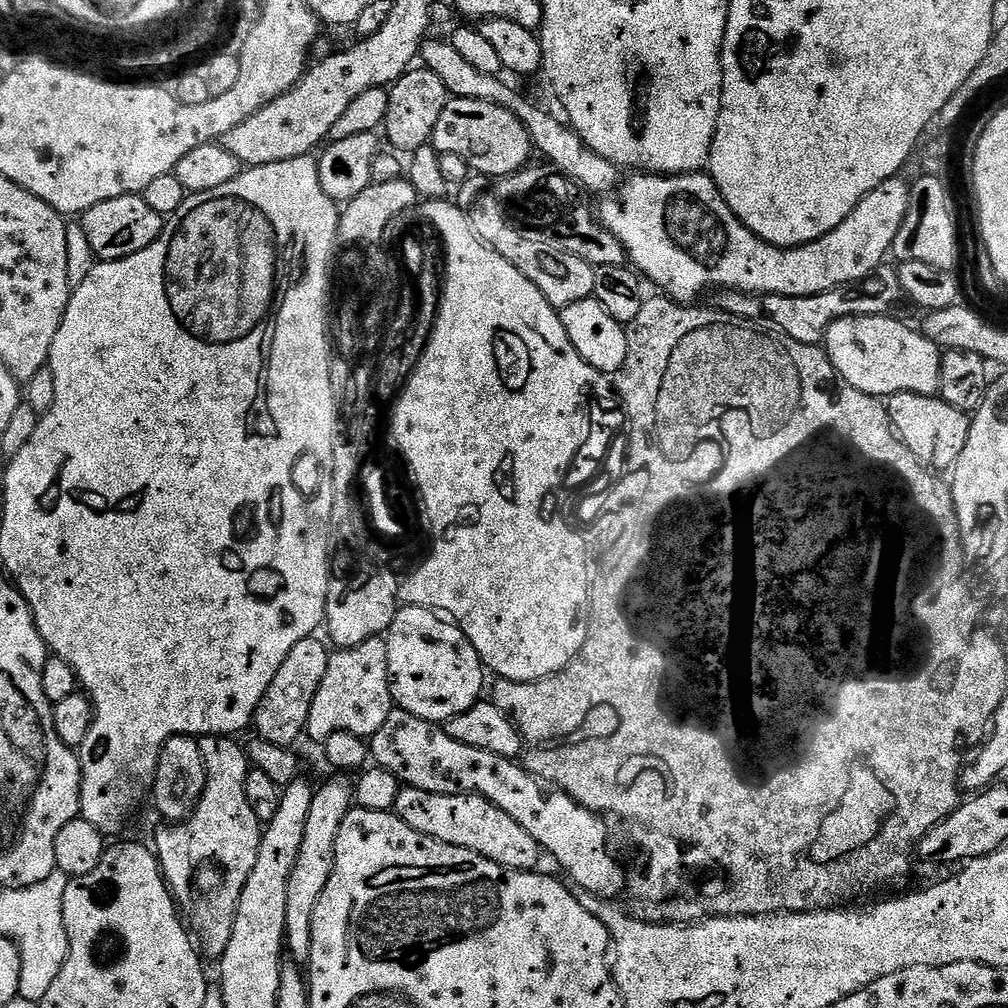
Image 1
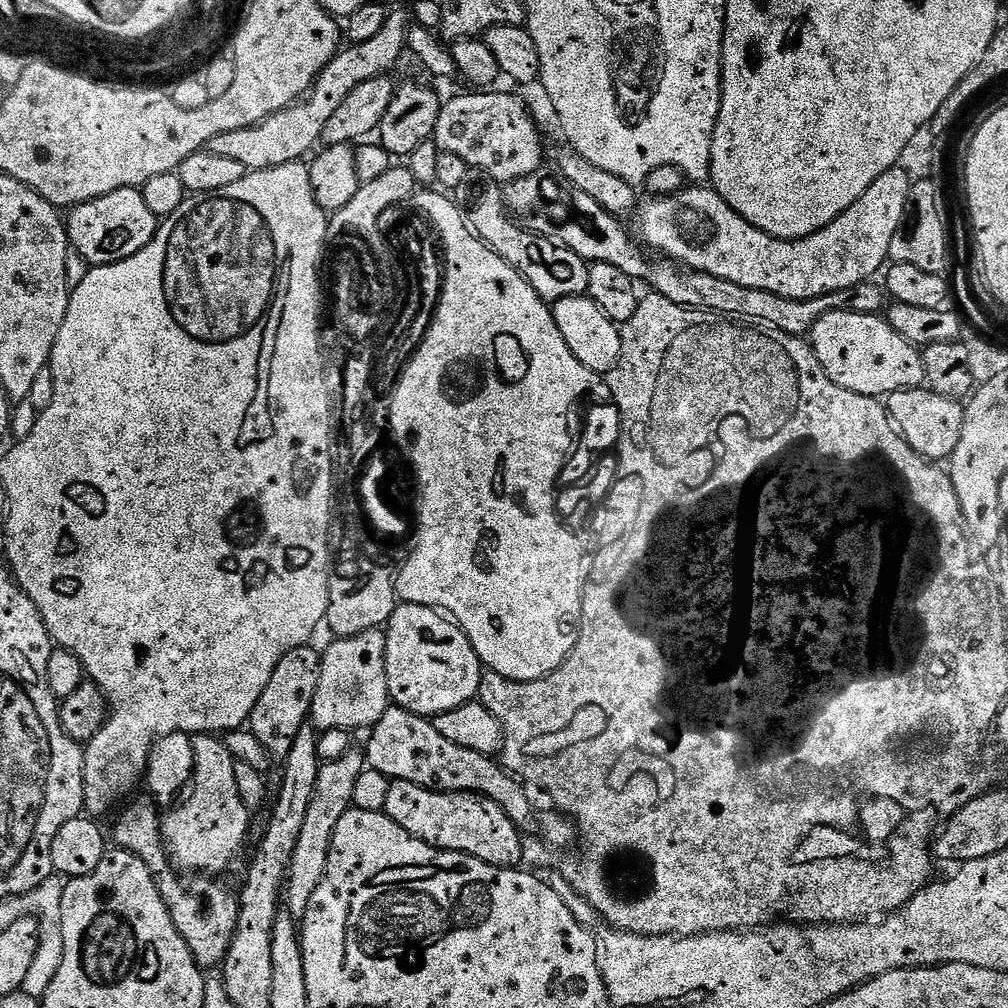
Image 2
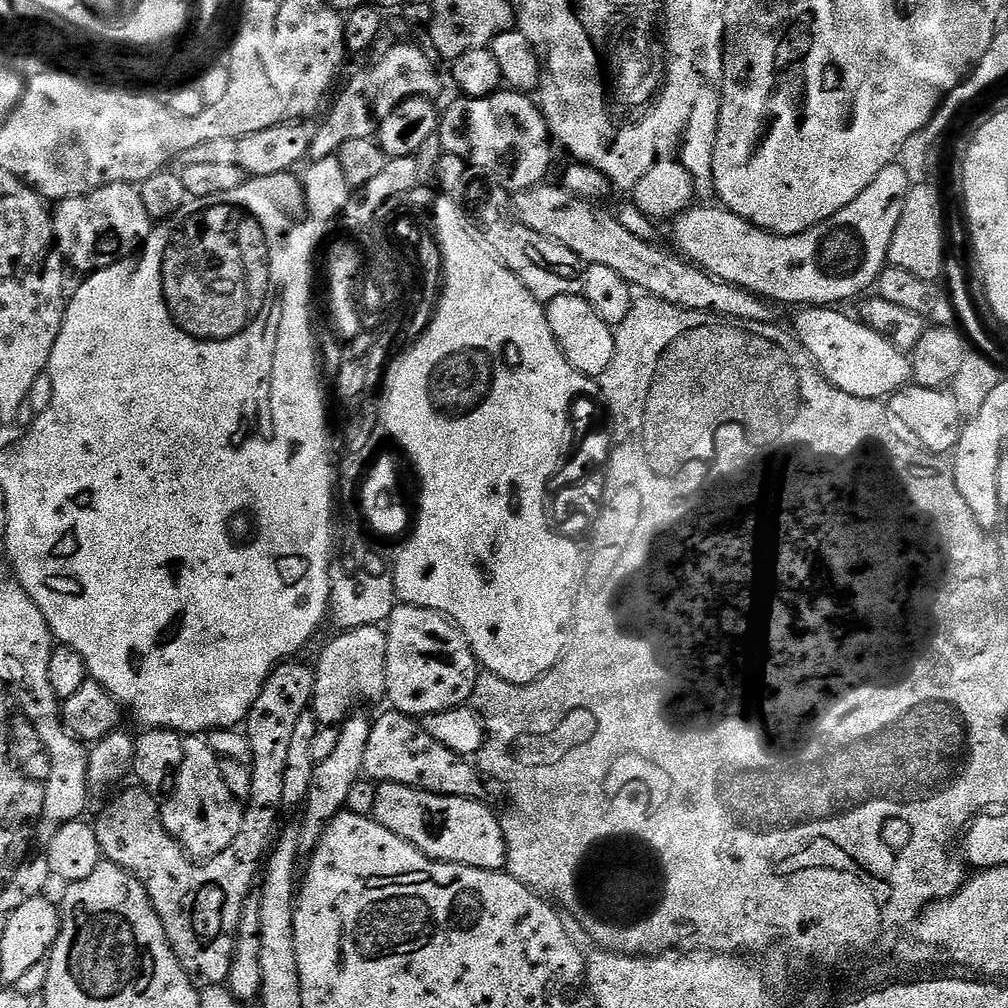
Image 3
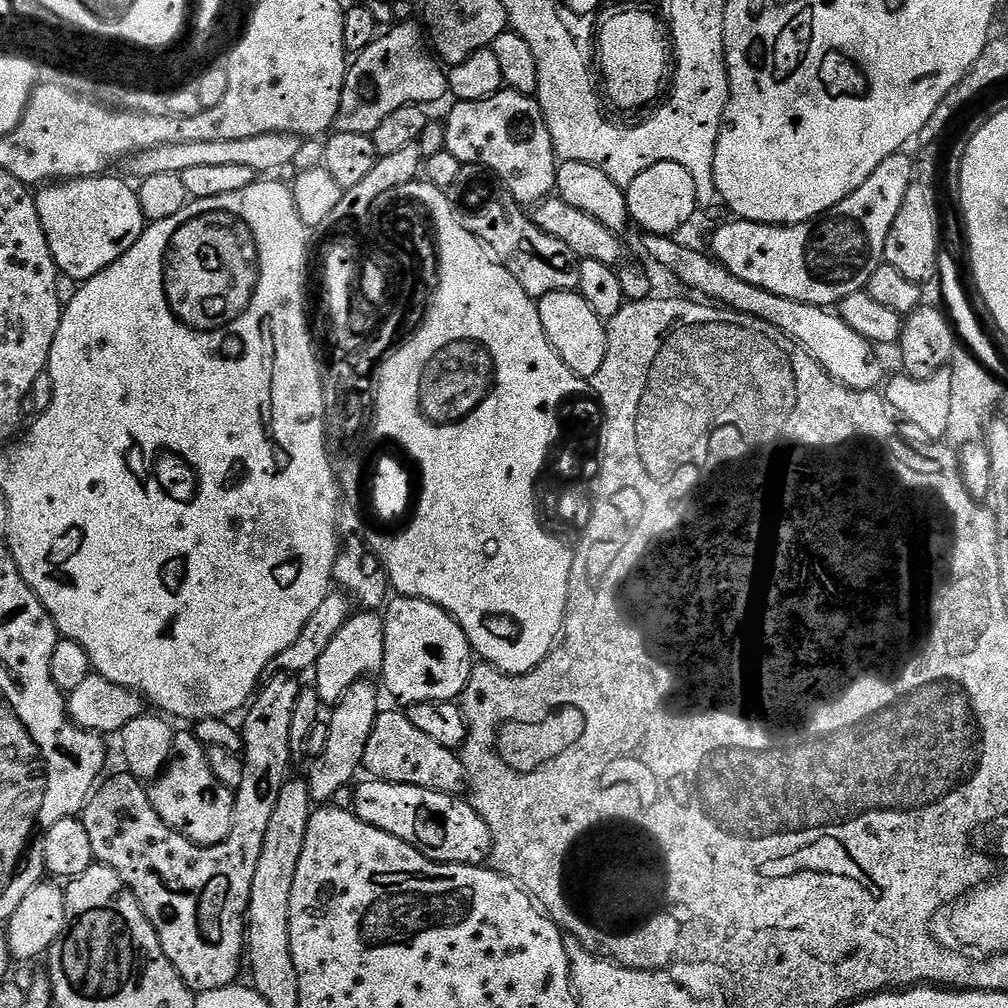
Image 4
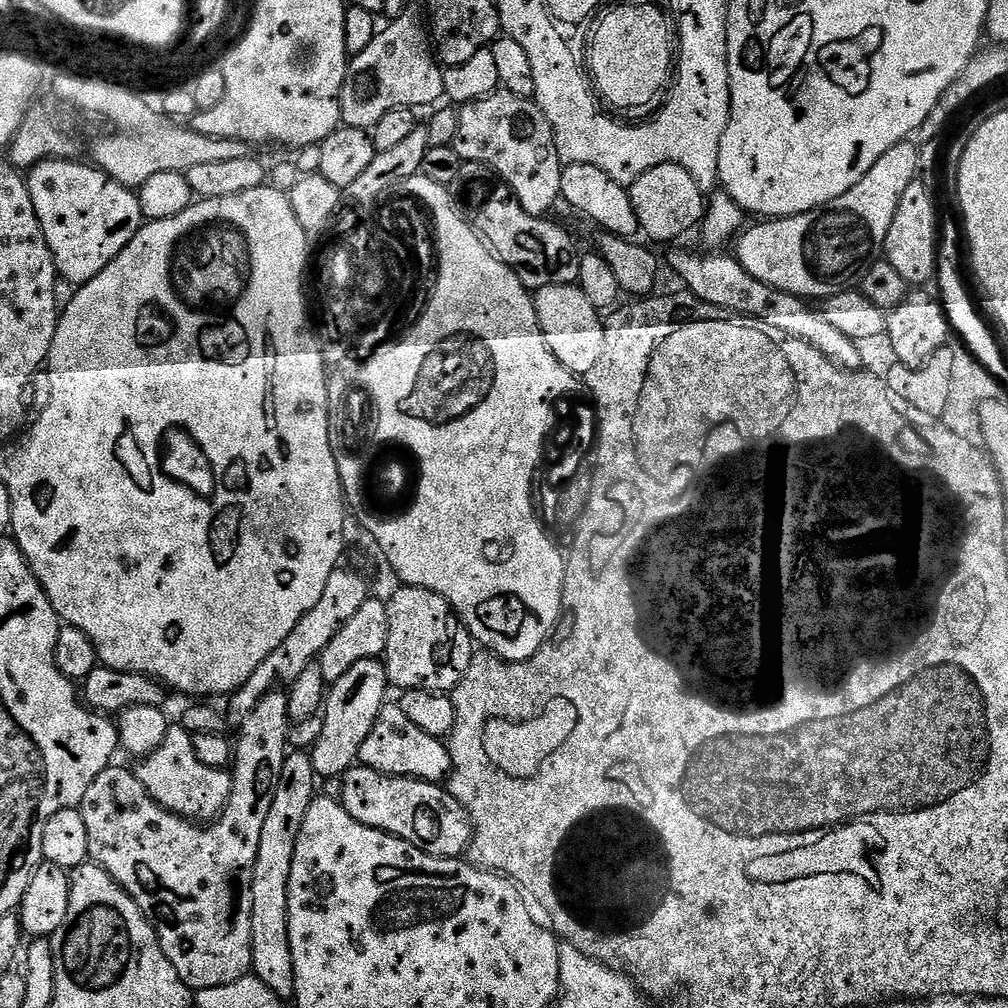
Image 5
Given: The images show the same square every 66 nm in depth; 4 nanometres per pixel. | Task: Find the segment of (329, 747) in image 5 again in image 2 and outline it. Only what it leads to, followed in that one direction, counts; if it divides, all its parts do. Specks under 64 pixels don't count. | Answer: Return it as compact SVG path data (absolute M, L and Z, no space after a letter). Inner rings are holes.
M353 750L342 754L342 758L321 763L318 782L314 786L314 798L310 802L310 810L306 810L306 826L302 826L302 834L298 834L298 846L294 846L294 858L288 867L286 881L286 908L293 916L303 918L306 906L310 906L310 898L318 888L326 872L328 850L334 838L334 826L338 826L338 818L353 807L356 787L360 784L360 775L366 772L366 756L363 751Z

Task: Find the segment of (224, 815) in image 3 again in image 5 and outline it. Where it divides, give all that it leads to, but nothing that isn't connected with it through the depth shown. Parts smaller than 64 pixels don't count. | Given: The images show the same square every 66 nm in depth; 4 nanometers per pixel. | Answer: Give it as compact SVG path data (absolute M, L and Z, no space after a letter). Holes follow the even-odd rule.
M182 726L169 727L166 738L158 750L135 765L136 777L144 784L144 789L152 800L169 812L193 822L211 822L224 811L232 793L231 773L227 769L211 768L198 762L194 754L193 735Z

